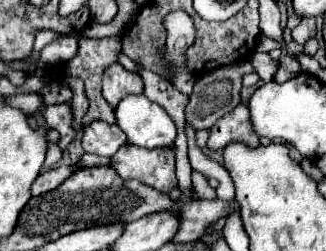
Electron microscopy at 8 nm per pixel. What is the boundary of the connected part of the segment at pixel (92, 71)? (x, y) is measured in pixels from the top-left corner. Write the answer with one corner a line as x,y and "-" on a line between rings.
120,37
106,39
80,39
78,53
66,63
64,77
78,77
84,81
84,93
88,97
88,111
84,115
84,123
102,119
106,123
114,123
114,109
102,99
100,81
102,71
118,61
118,53
122,51

